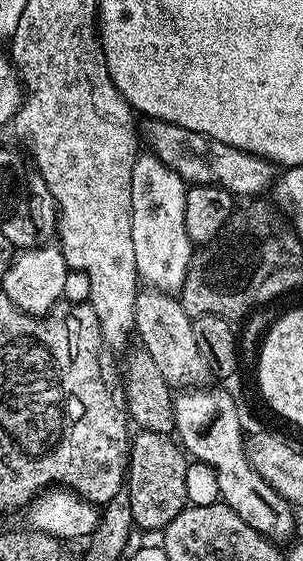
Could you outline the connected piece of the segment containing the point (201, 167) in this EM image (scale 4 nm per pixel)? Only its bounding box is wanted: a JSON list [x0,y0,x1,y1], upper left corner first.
[147,120,276,197]

